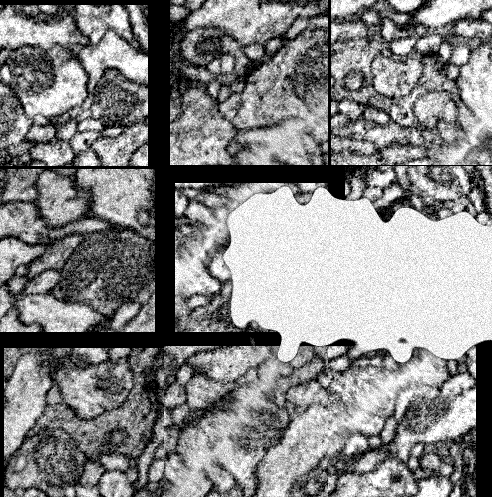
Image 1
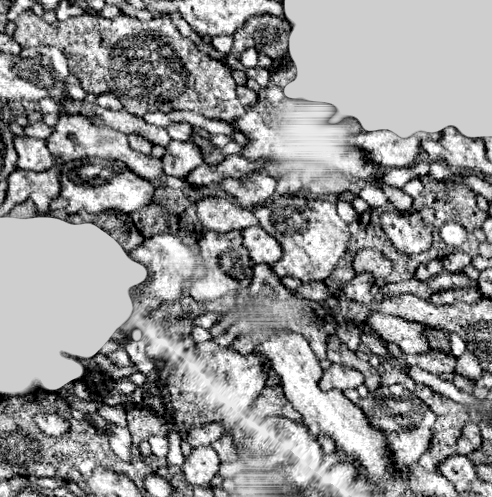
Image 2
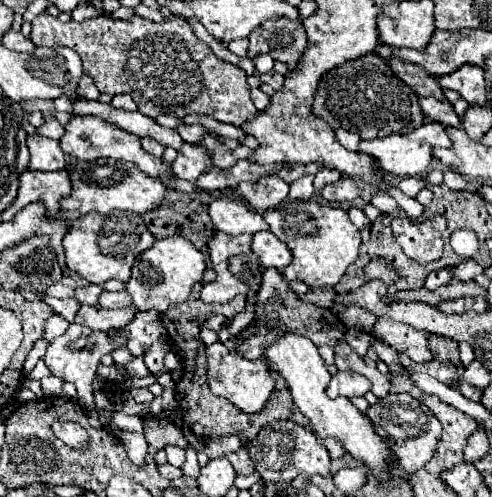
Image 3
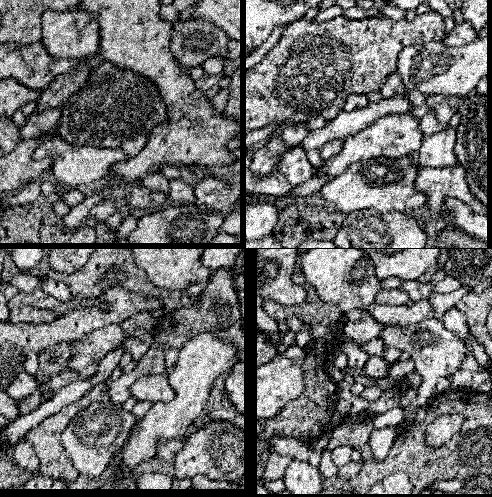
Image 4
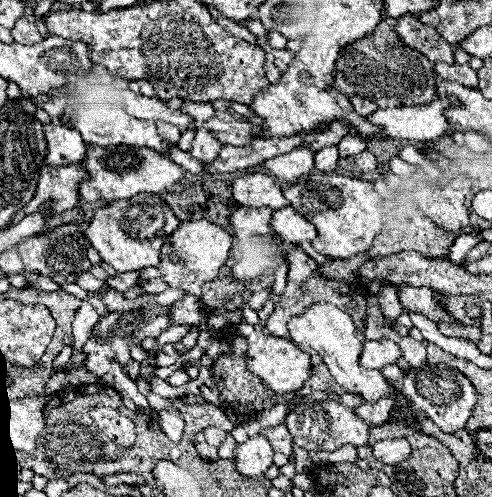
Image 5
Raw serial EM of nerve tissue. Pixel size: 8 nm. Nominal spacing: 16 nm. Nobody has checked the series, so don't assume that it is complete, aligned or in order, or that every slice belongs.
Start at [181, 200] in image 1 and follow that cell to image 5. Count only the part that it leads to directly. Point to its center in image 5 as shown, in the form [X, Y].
[352, 145]

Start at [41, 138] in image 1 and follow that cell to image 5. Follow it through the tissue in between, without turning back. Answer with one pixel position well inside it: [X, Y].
[156, 286]

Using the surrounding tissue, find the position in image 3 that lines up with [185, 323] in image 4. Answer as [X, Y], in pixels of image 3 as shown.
[310, 320]

